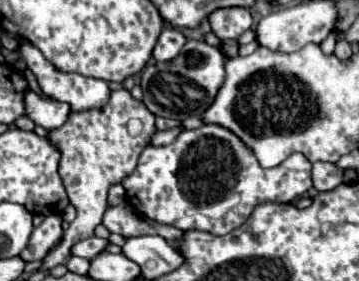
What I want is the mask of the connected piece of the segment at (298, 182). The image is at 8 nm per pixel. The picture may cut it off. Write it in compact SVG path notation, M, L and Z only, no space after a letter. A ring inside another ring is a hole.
M206 123L198 129L186 129L182 131L174 143L164 145L164 147L154 147L146 145L136 169L122 179L122 185L126 189L126 201L142 215L148 219L162 223L162 225L172 225L182 231L206 231L212 235L226 235L240 227L250 213L254 211L256 205L260 203L292 203L298 197L302 197L310 187L310 167L312 163L302 155L302 153L292 153L282 161L280 165L272 169L262 169L258 165L258 159L246 147L246 143L234 135L230 129L222 125L212 125Z

